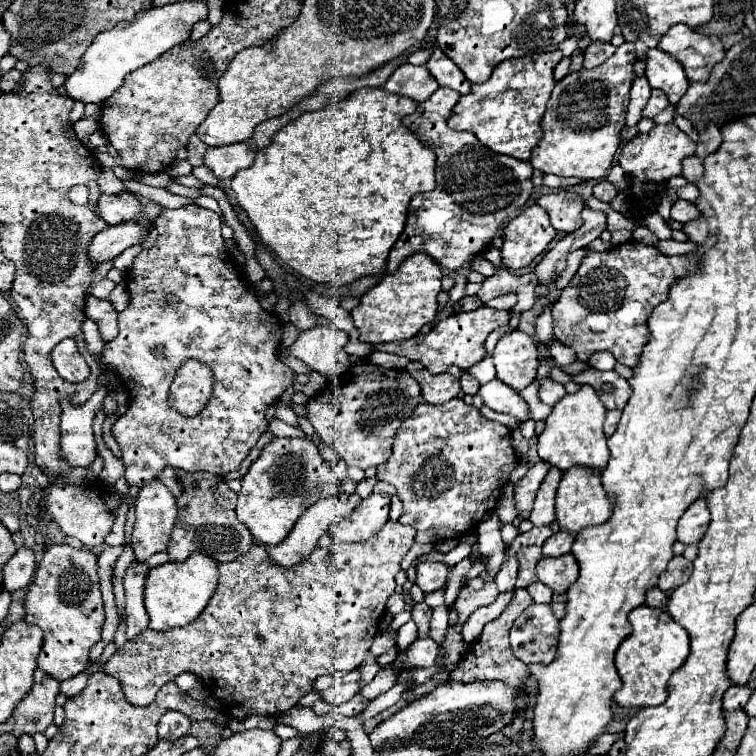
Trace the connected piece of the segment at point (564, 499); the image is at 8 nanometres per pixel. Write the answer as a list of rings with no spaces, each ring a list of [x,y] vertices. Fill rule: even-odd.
[[[570,468],[570,472],[564,472],[556,494],[556,522],[560,530],[578,534],[582,528],[604,524],[610,518],[610,500],[606,500],[600,482],[600,476],[594,476],[594,472],[582,472],[582,468]]]

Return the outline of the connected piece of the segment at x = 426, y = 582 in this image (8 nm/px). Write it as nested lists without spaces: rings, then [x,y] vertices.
[[[418,562],[416,566],[416,584],[424,594],[436,592],[446,584],[450,568],[442,562]]]

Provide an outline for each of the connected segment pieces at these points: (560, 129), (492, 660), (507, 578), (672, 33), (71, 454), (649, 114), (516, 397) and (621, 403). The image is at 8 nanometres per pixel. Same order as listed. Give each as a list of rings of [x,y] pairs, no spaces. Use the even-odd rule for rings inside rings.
[[[624,42],[604,64],[592,70],[582,68],[578,72],[570,72],[564,76],[564,80],[558,80],[542,118],[544,138],[530,156],[530,162],[536,170],[556,176],[574,176],[580,180],[598,180],[606,176],[620,146],[622,128],[626,124],[626,108],[634,82],[634,62],[636,48],[632,42]],[[588,84],[598,84],[600,88],[596,90],[602,94],[594,90],[586,92]]]
[[[516,588],[514,596],[510,600],[510,604],[506,606],[506,610],[492,622],[488,622],[480,634],[478,640],[474,640],[472,644],[468,644],[468,650],[462,654],[462,660],[458,662],[458,666],[452,670],[450,680],[452,682],[484,682],[484,680],[500,680],[512,688],[518,690],[516,696],[516,712],[526,710],[528,708],[528,690],[526,690],[526,680],[530,678],[530,670],[526,664],[522,664],[510,650],[510,642],[508,642],[508,630],[512,628],[514,620],[532,604],[530,594],[524,588]]]
[[[510,556],[504,564],[502,564],[502,568],[500,568],[500,572],[496,574],[496,586],[498,586],[498,590],[500,592],[508,592],[508,590],[512,590],[514,588],[514,582],[516,582],[516,570],[518,570],[518,564],[516,564],[518,560],[516,560],[516,556]]]
[[[674,24],[660,40],[658,48],[670,52],[680,64],[690,82],[702,82],[710,76],[714,64],[724,58],[724,46],[718,36],[704,36],[686,24]]]
[[[100,378],[98,392],[82,404],[82,406],[70,406],[64,404],[60,432],[62,432],[62,456],[70,462],[70,466],[90,468],[90,464],[96,458],[96,440],[92,422],[96,412],[102,408],[102,400],[106,396],[104,378]]]
[[[652,90],[652,96],[650,96],[648,104],[646,104],[644,116],[646,116],[646,118],[654,118],[654,116],[656,116],[660,110],[664,110],[666,106],[668,106],[666,94],[664,94],[662,90]]]
[[[498,378],[486,382],[480,386],[478,396],[482,398],[484,404],[488,404],[488,408],[492,408],[494,412],[508,414],[516,414],[518,420],[526,420],[530,414],[528,404],[520,398],[520,394],[516,390],[512,390],[510,386],[502,384]]]
[[[588,368],[582,374],[574,376],[574,382],[592,386],[608,410],[622,410],[630,398],[630,392],[632,392],[628,380],[622,378],[620,374],[616,374],[614,370],[600,372],[600,370]]]

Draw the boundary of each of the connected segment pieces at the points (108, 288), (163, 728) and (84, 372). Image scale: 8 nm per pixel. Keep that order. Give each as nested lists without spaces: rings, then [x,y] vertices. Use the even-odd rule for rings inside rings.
[[[104,278],[104,280],[100,280],[98,284],[94,284],[94,288],[92,288],[92,296],[96,296],[96,298],[108,298],[114,286],[116,286],[114,282],[110,282],[110,280]]]
[[[170,710],[170,712],[166,712],[160,718],[160,722],[158,722],[158,734],[164,740],[176,740],[178,736],[184,736],[190,730],[190,726],[192,726],[192,722],[190,722],[190,718],[186,714]]]
[[[68,338],[54,346],[52,362],[58,374],[68,382],[82,382],[86,376],[90,376],[88,364],[82,358],[82,354],[78,352],[74,338]]]

